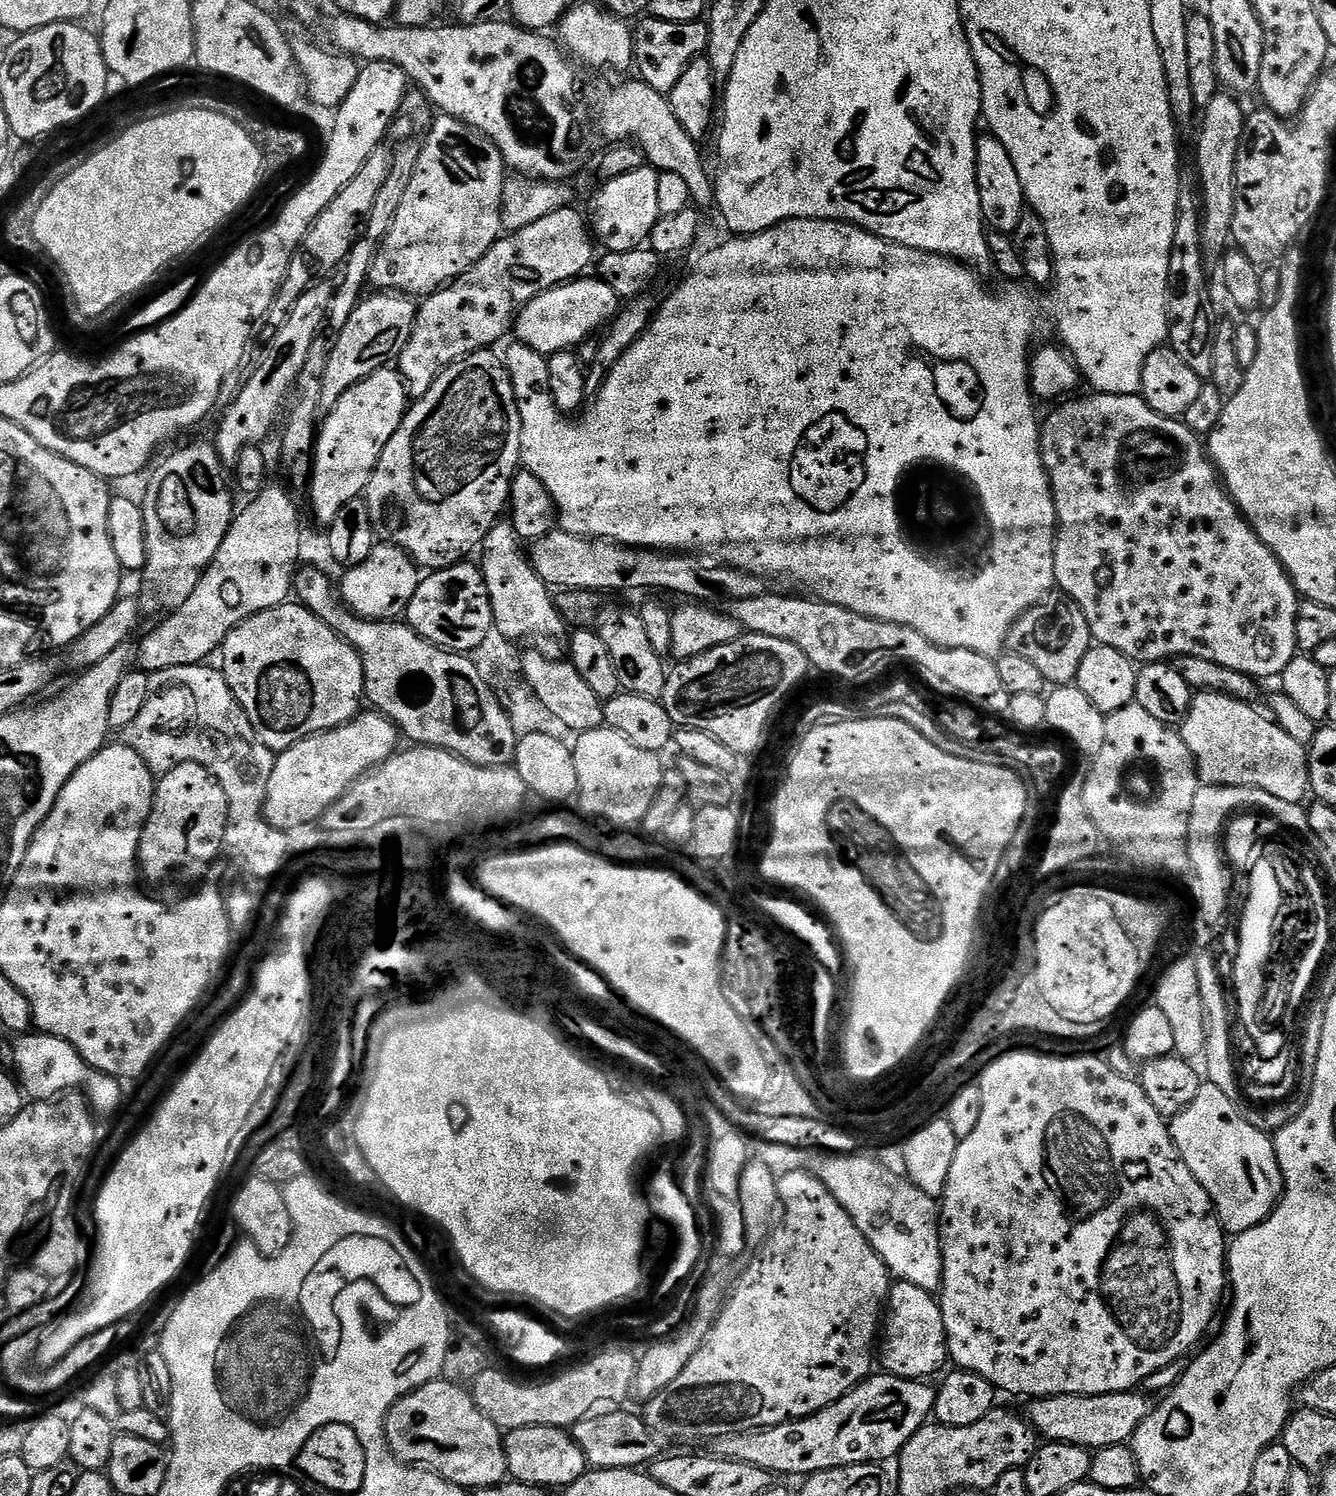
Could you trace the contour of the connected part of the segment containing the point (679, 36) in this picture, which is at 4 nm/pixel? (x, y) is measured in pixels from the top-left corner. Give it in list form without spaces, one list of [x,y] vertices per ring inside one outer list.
[[[648,14],[635,25],[632,34],[632,58],[639,79],[665,94],[678,86],[678,78],[686,74],[686,66],[708,50],[708,25],[703,19],[694,22],[666,22]]]

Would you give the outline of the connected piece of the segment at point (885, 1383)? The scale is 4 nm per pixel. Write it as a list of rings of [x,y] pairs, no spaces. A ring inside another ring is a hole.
[[[869,1375],[857,1388],[812,1416],[803,1416],[801,1420],[790,1420],[773,1428],[726,1434],[707,1441],[707,1455],[730,1462],[746,1462],[777,1477],[799,1478],[851,1464],[895,1461],[912,1435],[929,1423],[936,1407],[936,1388],[923,1380],[876,1375]]]

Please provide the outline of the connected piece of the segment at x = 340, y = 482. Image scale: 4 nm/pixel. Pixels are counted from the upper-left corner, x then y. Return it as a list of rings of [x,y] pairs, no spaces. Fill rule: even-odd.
[[[395,367],[380,368],[362,382],[350,386],[333,408],[327,409],[318,428],[316,455],[312,462],[310,489],[312,512],[321,526],[338,518],[342,506],[365,495],[382,450],[404,421],[410,407],[410,397],[404,380]]]

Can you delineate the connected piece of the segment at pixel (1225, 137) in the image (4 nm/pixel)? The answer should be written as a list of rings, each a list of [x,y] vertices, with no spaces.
[[[1221,90],[1210,102],[1210,106],[1203,109],[1200,124],[1200,141],[1196,144],[1196,170],[1198,177],[1199,199],[1202,203],[1201,224],[1201,250],[1204,252],[1205,261],[1219,261],[1224,253],[1229,251],[1232,240],[1232,227],[1234,226],[1234,206],[1236,205],[1236,159],[1240,145],[1244,143],[1244,121],[1246,112],[1240,109],[1240,104],[1235,95]]]

